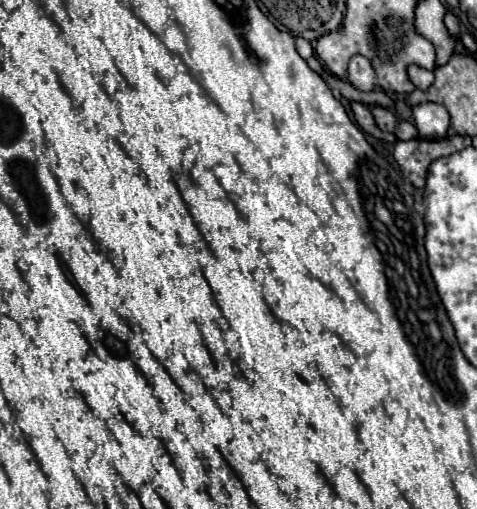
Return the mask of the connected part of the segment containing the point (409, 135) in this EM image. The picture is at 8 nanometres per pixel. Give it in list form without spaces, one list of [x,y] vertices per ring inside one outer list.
[[[402,121],[402,123],[396,127],[394,135],[396,135],[398,139],[402,139],[402,141],[410,141],[410,139],[416,139],[416,137],[418,137],[418,131],[416,131],[416,127],[414,127],[412,123]]]

